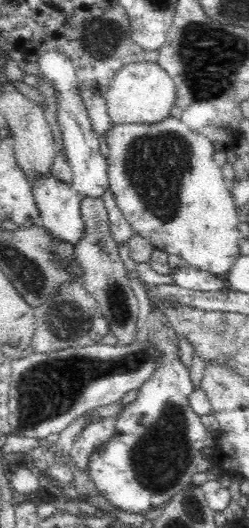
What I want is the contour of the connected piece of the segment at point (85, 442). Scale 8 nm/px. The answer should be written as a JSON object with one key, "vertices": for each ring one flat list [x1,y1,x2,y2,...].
{"vertices":[[117,416,105,417,99,421,91,422,86,425,83,432,77,437,70,451,70,459,74,461,81,471,87,471,87,463,93,455,93,451,97,451,102,447,103,443,107,443,115,434]]}

